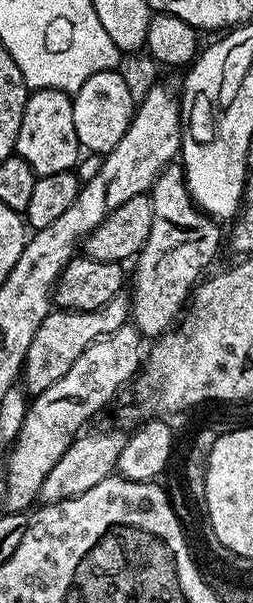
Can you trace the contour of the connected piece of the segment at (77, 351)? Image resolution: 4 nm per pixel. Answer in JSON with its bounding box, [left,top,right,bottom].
[21,295,131,395]

